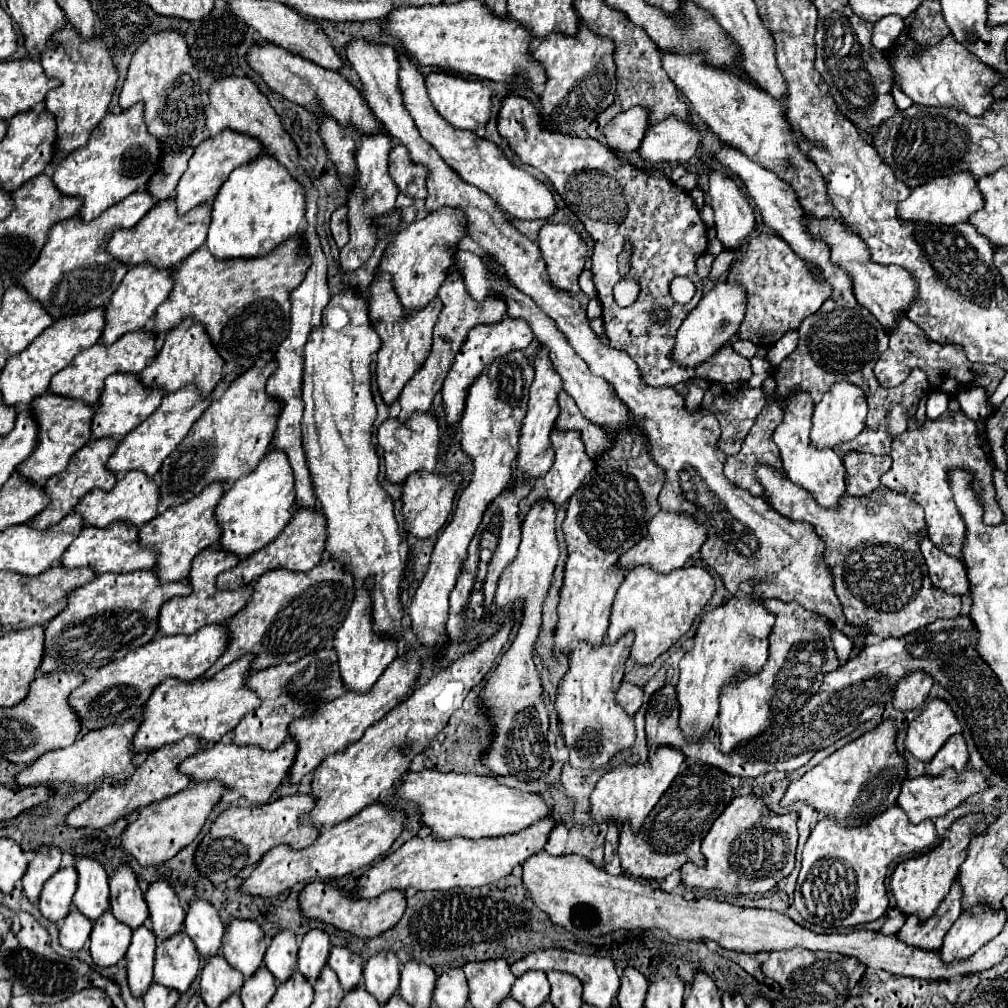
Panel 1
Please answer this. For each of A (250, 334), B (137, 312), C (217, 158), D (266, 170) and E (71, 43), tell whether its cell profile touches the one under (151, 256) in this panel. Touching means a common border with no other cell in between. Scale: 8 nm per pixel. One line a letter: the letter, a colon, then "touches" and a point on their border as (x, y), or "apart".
A: touches (187, 257)
B: touches (151, 266)
C: touches (188, 210)
D: touches (208, 224)
E: apart

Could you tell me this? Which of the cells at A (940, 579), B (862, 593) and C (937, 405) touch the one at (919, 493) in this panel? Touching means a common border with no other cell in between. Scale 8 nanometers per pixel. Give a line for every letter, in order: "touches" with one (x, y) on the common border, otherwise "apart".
A: touches (943, 550)
B: touches (913, 500)
C: touches (938, 418)

